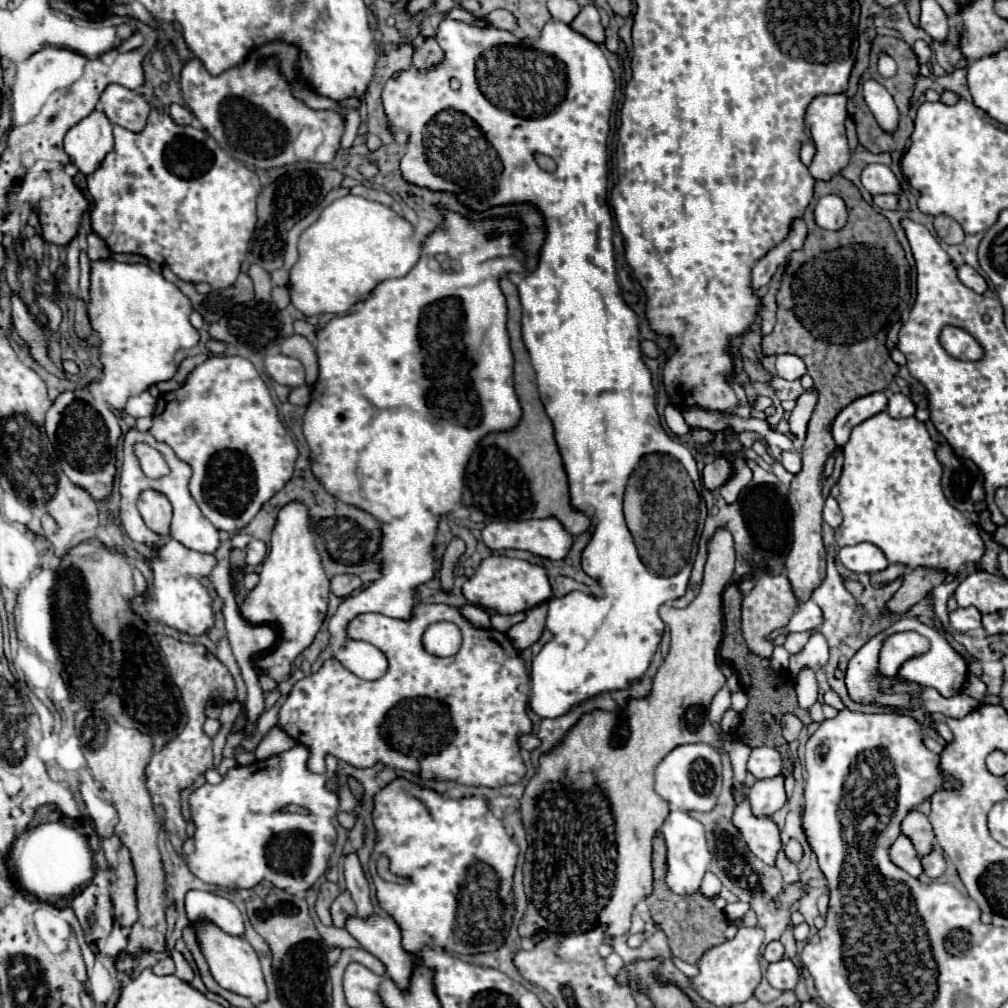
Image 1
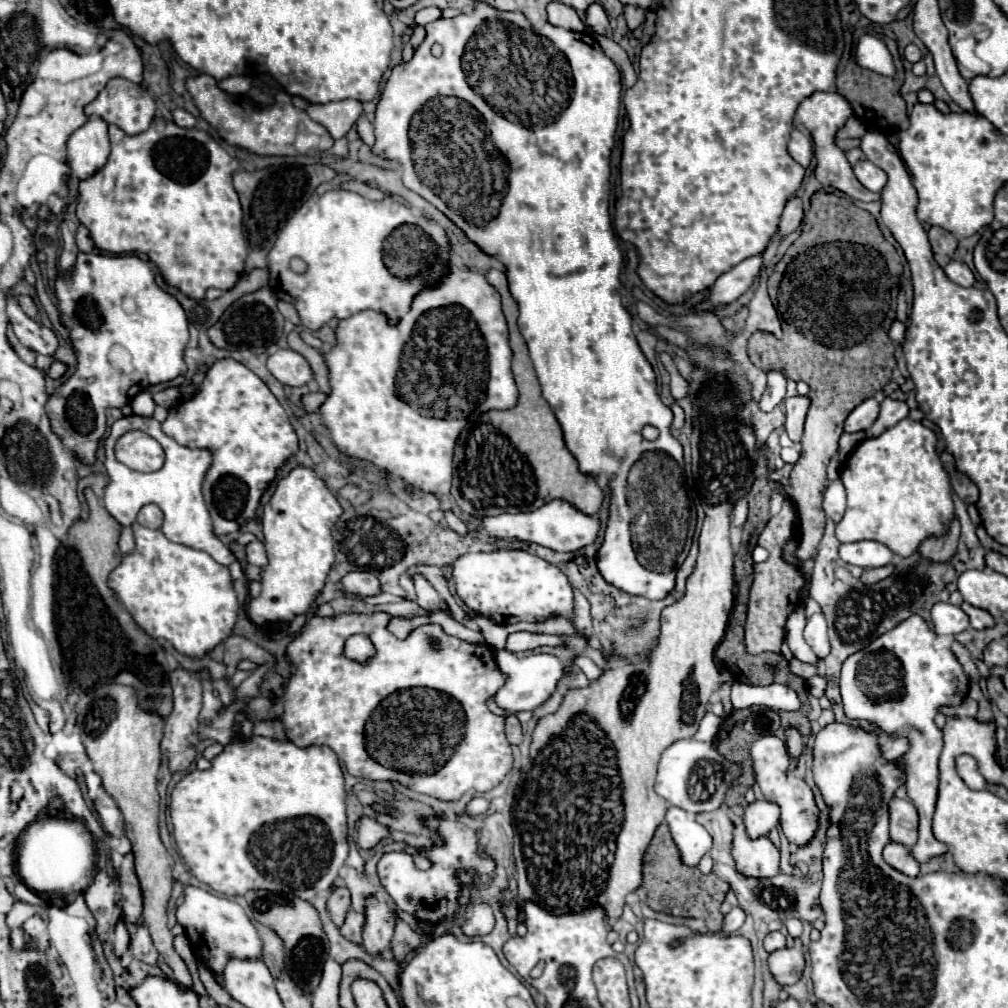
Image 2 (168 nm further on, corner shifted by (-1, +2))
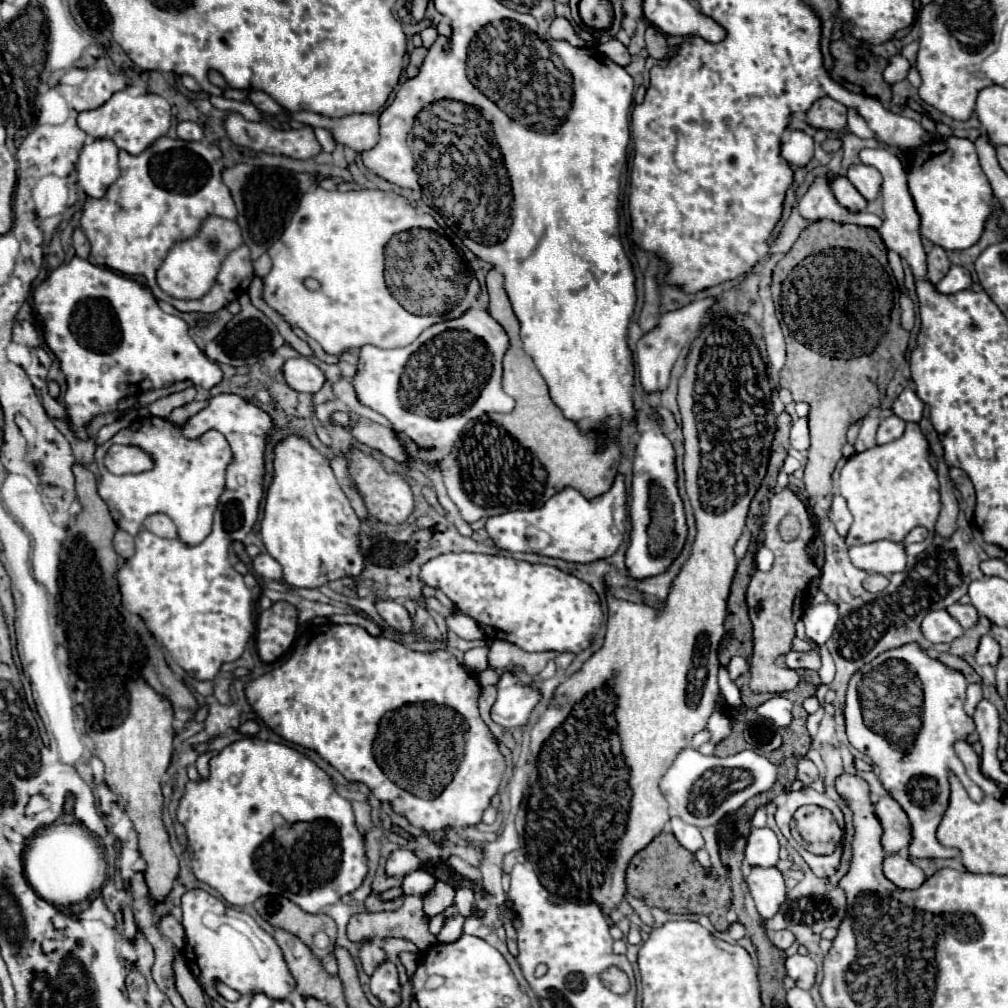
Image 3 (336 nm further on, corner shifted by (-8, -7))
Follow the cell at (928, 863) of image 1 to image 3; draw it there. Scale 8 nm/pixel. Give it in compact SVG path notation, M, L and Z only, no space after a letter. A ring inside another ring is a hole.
M909 643L905 647L897 647L893 651L881 653L877 659L861 667L849 681L847 689L847 705L845 705L845 721L847 721L847 737L849 743L865 753L873 761L873 771L877 773L881 785L887 793L903 807L911 823L911 845L909 855L919 859L935 859L935 857L959 857L957 849L943 847L937 837L937 825L949 803L949 775L953 773L963 787L967 789L971 801L983 801L983 791L977 787L967 775L965 767L955 753L957 741L967 741L967 735L975 731L975 723L965 713L965 691L967 679L959 671L947 669L937 659L929 657L921 647Z

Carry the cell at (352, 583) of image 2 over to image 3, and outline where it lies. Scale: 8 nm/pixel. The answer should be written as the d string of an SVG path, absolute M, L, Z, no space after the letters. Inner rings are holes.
M379 599L377 601L377 611L383 617L383 621L389 627L393 627L395 631L399 631L399 633L411 633L411 629L413 629L411 615L397 601L393 601L393 599Z

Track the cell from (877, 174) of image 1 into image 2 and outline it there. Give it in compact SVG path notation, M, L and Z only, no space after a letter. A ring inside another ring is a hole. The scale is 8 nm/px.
M870 160L858 162L858 164L854 166L854 174L856 174L856 178L858 178L868 190L872 190L872 192L880 192L880 190L886 186L886 182L888 182L886 172L884 172L882 168L874 166Z

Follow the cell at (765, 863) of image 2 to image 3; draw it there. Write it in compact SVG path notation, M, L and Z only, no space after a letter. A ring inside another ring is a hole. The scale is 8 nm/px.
M753 867L747 881L749 895L755 901L755 909L763 921L771 919L785 901L785 881L775 867Z

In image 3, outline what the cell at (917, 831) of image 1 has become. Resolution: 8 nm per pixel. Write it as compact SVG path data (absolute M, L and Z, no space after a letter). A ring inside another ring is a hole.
M883 795L875 803L875 817L881 823L883 835L881 845L887 853L905 853L909 847L911 831L909 831L909 819L905 811L901 811L901 805L891 797Z

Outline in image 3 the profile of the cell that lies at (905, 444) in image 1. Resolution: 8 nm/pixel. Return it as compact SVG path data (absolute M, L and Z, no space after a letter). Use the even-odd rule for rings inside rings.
M907 423L905 433L899 439L895 439L893 443L877 445L865 453L851 455L845 463L845 467L841 469L839 495L845 497L847 507L853 515L853 525L851 525L849 535L847 535L849 547L873 543L873 541L881 541L881 539L889 539L889 541L899 543L915 527L925 527L929 531L925 541L911 543L905 547L907 555L919 555L921 551L925 551L925 547L929 547L929 543L933 541L933 535L935 535L935 521L937 521L937 511L941 509L941 501L937 499L937 473L929 463L929 445L927 445L919 425Z

